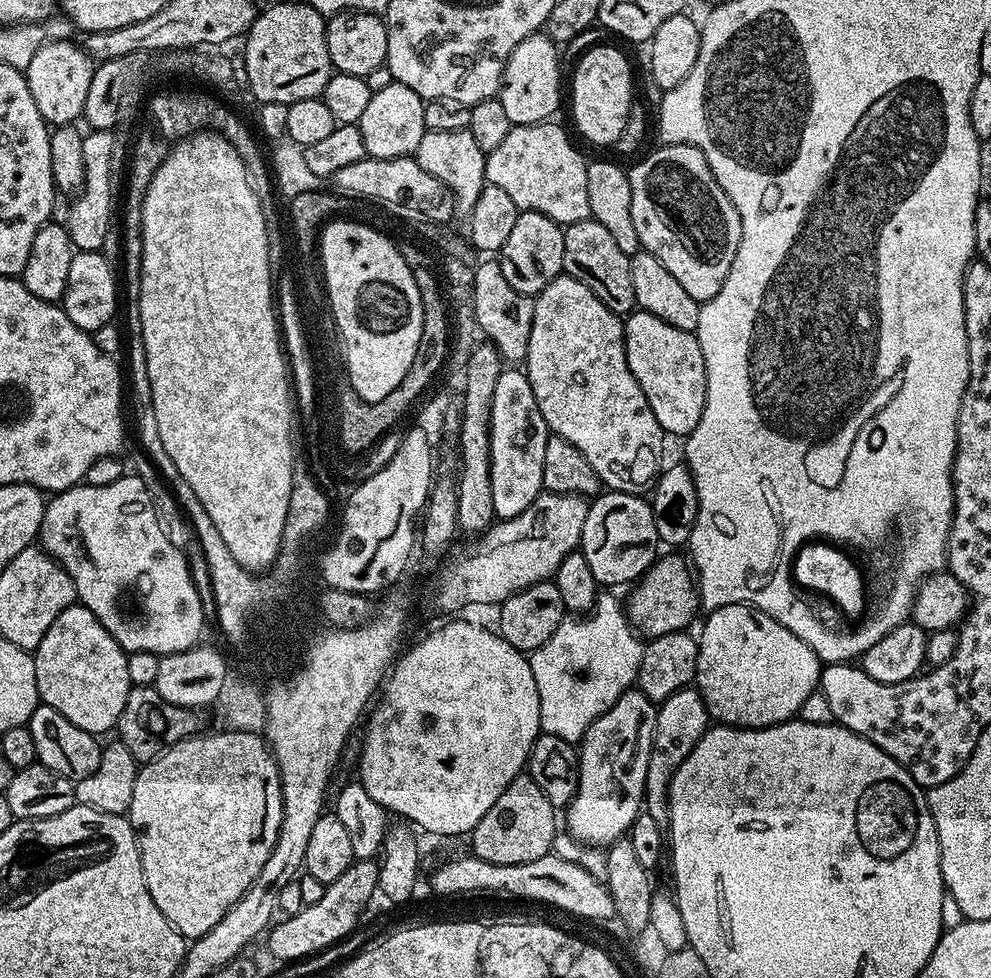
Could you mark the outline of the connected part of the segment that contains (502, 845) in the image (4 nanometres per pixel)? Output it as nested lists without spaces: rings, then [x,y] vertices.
[[[521,774],[513,778],[510,786],[498,794],[498,802],[482,814],[478,826],[470,833],[472,839],[471,855],[482,858],[482,862],[494,862],[498,866],[518,866],[522,862],[534,862],[549,855],[558,833],[556,827],[557,809],[553,808],[550,798],[542,794],[542,786],[534,778]]]

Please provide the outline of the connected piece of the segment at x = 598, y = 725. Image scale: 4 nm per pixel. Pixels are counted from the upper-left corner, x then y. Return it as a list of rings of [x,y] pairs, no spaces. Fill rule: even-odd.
[[[633,686],[620,695],[618,702],[614,702],[614,706],[606,710],[606,714],[602,714],[588,727],[586,734],[578,742],[580,777],[576,794],[566,809],[566,832],[581,844],[610,846],[627,833],[636,815],[642,811],[646,766],[650,762],[656,710],[657,705],[650,698],[646,698],[646,694],[642,694],[639,688]]]

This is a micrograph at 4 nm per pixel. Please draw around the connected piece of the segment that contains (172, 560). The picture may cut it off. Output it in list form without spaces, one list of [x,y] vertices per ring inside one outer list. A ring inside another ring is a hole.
[[[126,474],[122,478],[118,478],[118,482],[110,482],[110,486],[90,486],[81,482],[74,488],[68,488],[65,492],[55,493],[45,503],[38,544],[68,571],[76,587],[76,600],[88,608],[94,614],[94,618],[98,618],[98,622],[102,622],[102,626],[106,626],[106,630],[112,635],[114,642],[118,642],[118,646],[122,646],[125,652],[155,652],[159,657],[169,656],[171,652],[181,652],[187,648],[196,647],[201,639],[200,631],[204,628],[206,617],[202,610],[202,602],[198,598],[198,590],[194,590],[194,582],[190,578],[190,570],[183,551],[177,545],[176,548],[172,545],[171,538],[164,533],[164,528],[160,525],[160,520],[156,517],[151,502],[148,501],[148,488],[144,485],[142,477]]]

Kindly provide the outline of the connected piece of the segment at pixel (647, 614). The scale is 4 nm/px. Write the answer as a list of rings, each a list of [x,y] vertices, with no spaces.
[[[661,555],[648,567],[648,571],[635,581],[632,593],[626,600],[628,621],[641,637],[651,638],[682,632],[689,627],[688,623],[701,611],[700,593],[694,583],[694,572],[689,561],[683,555]]]

